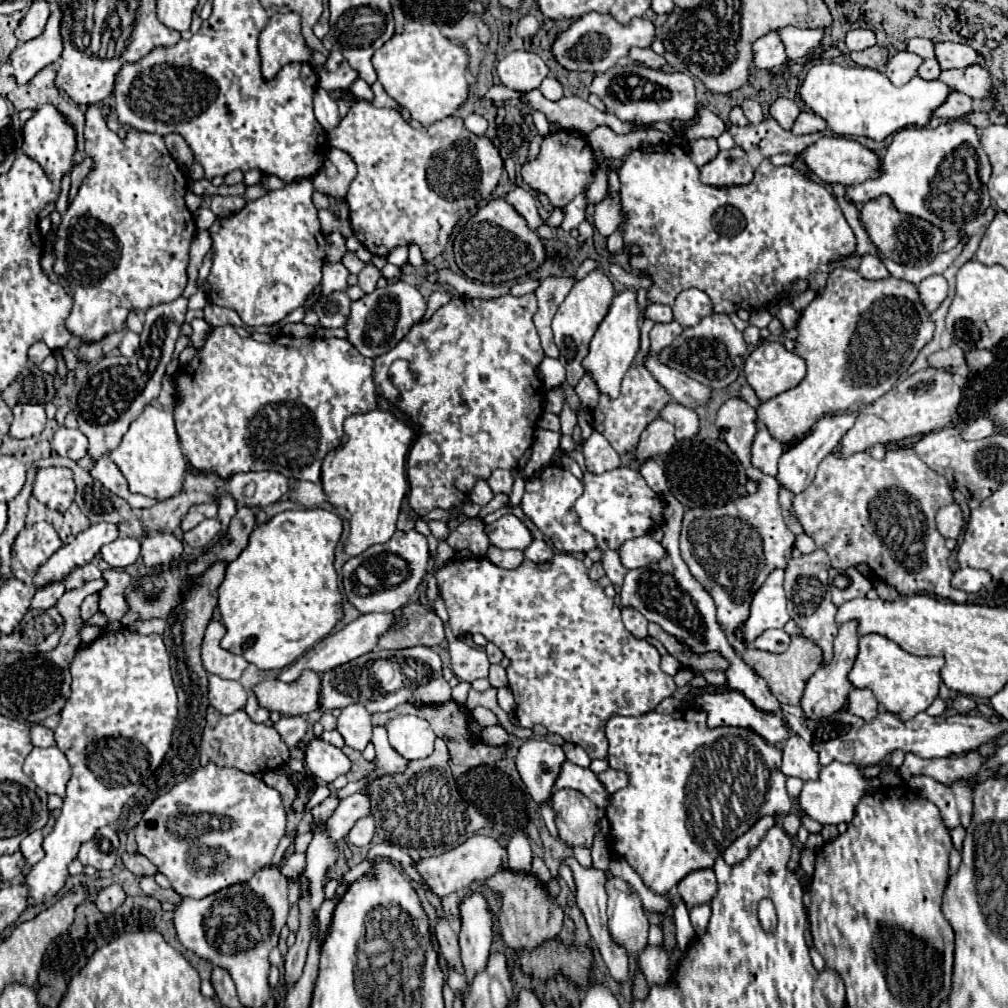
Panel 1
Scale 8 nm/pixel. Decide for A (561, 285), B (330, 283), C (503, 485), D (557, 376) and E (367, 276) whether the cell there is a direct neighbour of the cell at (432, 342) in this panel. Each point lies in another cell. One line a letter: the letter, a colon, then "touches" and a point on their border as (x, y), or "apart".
A: touches (535, 325)
B: apart
C: touches (499, 468)
D: touches (538, 374)
E: apart

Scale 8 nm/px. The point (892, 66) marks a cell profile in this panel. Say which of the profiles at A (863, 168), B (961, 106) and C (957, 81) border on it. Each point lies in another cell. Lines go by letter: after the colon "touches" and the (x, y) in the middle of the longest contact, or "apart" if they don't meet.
A: apart
B: apart
C: apart

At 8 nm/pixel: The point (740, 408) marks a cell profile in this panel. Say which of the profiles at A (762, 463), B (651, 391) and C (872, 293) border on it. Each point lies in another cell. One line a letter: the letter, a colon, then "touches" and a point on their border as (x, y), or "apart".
A: touches (750, 448)
B: apart
C: touches (756, 418)

